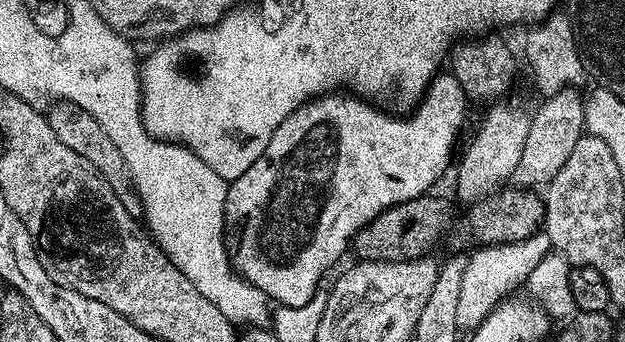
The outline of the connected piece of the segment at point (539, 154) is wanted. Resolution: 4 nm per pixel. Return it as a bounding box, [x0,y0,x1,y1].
[513,89,585,188]

